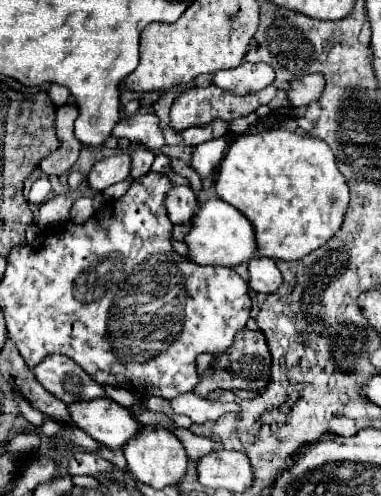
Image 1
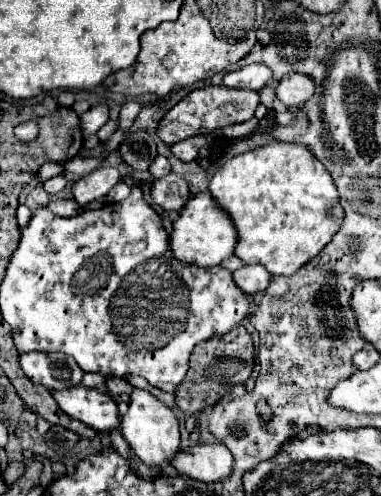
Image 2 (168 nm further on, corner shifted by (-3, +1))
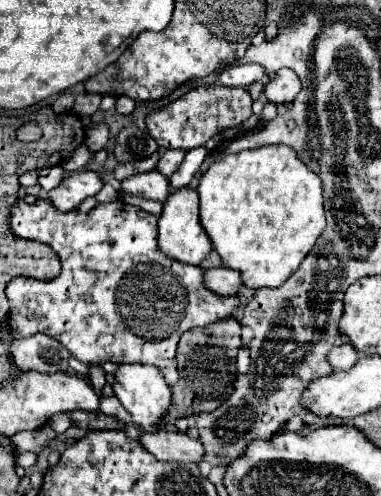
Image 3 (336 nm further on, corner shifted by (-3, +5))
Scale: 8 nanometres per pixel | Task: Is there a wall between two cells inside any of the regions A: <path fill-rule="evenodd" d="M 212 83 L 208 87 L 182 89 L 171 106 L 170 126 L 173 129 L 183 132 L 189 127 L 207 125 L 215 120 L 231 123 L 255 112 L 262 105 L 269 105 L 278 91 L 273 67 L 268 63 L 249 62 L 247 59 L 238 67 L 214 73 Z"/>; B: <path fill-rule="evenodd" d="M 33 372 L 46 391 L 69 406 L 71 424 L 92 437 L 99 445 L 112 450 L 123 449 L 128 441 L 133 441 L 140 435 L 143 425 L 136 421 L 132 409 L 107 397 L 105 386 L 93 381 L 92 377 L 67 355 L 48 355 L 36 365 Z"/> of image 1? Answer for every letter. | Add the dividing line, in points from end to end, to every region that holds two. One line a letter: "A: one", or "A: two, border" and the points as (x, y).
A: two, border (212, 84), (237, 95), (256, 92), (269, 84), (274, 84)
B: two, border (106, 396), (74, 401), (69, 406)

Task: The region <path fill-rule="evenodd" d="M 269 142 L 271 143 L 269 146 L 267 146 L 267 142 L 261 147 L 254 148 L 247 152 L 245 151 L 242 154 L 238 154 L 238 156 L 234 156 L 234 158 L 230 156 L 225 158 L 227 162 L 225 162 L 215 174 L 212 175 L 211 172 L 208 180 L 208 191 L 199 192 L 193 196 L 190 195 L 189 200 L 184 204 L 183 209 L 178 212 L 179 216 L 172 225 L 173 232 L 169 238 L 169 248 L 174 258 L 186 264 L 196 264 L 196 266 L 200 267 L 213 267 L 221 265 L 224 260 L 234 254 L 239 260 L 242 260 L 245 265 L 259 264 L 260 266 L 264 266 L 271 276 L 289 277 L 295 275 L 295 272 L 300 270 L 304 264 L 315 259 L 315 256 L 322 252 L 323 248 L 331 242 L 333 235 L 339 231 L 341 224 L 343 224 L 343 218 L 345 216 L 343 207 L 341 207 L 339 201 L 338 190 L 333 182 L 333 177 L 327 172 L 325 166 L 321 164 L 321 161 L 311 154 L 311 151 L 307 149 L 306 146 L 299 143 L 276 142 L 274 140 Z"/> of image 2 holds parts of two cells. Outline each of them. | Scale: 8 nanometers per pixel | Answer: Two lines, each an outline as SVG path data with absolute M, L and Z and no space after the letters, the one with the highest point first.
M276 142L245 151L238 156L227 157L225 164L209 176L208 192L218 208L229 215L237 234L233 254L245 265L264 266L271 276L289 277L315 259L339 231L345 216L339 201L333 177L318 158L302 144Z
M208 191L190 195L183 209L173 222L173 232L169 238L169 248L174 258L186 264L200 267L219 266L233 255L237 245L237 234L229 215L214 204Z

